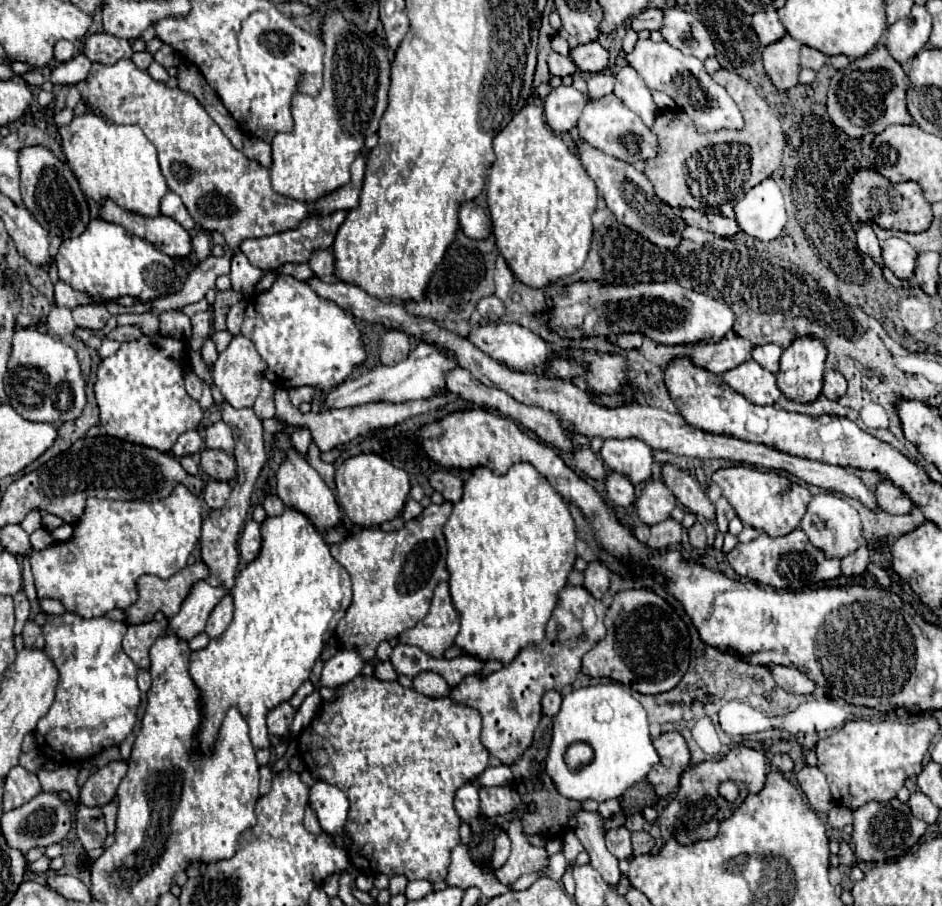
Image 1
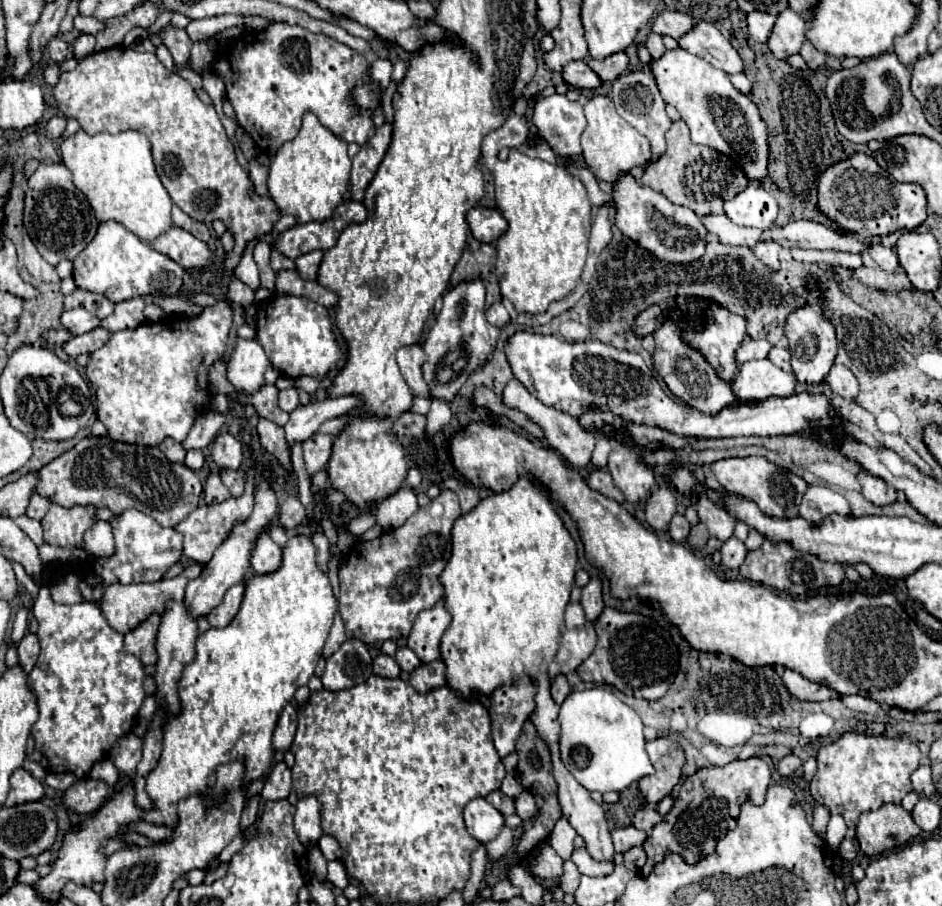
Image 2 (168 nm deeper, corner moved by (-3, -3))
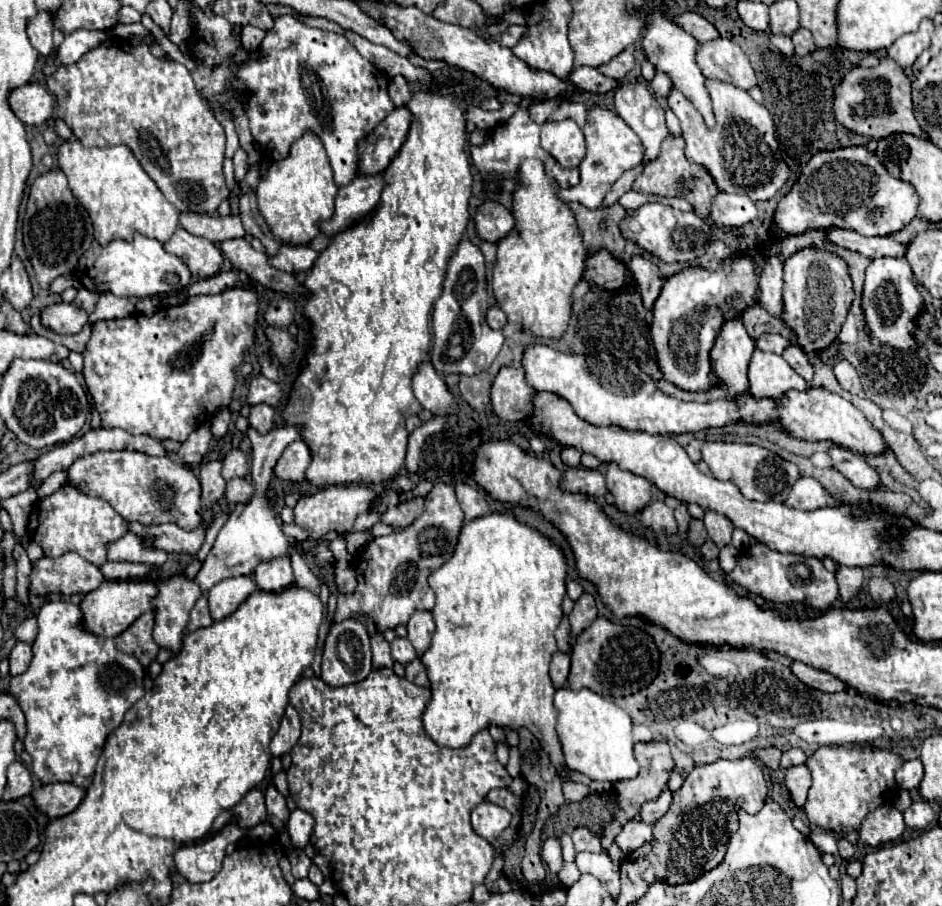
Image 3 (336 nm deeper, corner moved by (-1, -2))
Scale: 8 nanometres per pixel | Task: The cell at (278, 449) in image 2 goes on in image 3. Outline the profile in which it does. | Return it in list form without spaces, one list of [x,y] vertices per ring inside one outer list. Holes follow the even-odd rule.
[[[256,404],[252,406],[250,410],[250,416],[248,416],[248,422],[252,428],[256,428],[260,434],[268,434],[274,426],[274,408],[268,406],[268,404]]]

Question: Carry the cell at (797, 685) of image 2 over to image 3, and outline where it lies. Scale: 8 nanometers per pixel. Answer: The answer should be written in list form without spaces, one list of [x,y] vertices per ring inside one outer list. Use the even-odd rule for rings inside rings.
[[[792,662],[790,668],[810,688],[816,688],[816,690],[822,690],[822,692],[840,692],[840,690],[846,688],[846,684],[840,678],[836,678],[836,676],[824,672],[824,670],[816,670],[816,668],[808,666],[808,664]]]

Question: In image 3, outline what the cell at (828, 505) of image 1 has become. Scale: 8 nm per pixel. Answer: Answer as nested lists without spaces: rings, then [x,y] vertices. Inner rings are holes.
[[[798,478],[796,484],[790,488],[788,500],[784,502],[790,508],[800,510],[816,510],[828,506],[828,492],[824,486],[814,478]]]

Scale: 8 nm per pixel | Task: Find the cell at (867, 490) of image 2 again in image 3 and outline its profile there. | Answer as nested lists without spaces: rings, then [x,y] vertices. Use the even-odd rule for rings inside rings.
[[[836,444],[830,446],[828,456],[832,458],[834,468],[840,474],[844,474],[854,486],[858,486],[862,490],[874,490],[878,486],[878,482],[880,482],[878,472],[872,466],[866,464],[864,456],[854,454],[850,450],[844,450],[844,448],[836,446]]]

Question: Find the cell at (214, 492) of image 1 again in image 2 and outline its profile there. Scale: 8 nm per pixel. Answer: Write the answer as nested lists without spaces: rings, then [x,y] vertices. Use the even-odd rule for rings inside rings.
[[[210,475],[206,479],[206,485],[204,485],[204,499],[206,499],[206,503],[222,503],[222,501],[226,501],[230,497],[232,497],[230,491],[222,485],[218,475]]]

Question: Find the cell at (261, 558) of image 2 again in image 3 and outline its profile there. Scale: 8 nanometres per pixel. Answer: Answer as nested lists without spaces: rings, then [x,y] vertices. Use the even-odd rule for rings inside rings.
[[[276,558],[272,562],[262,562],[256,572],[254,580],[260,590],[264,592],[280,592],[284,584],[294,584],[294,574],[288,558]]]

